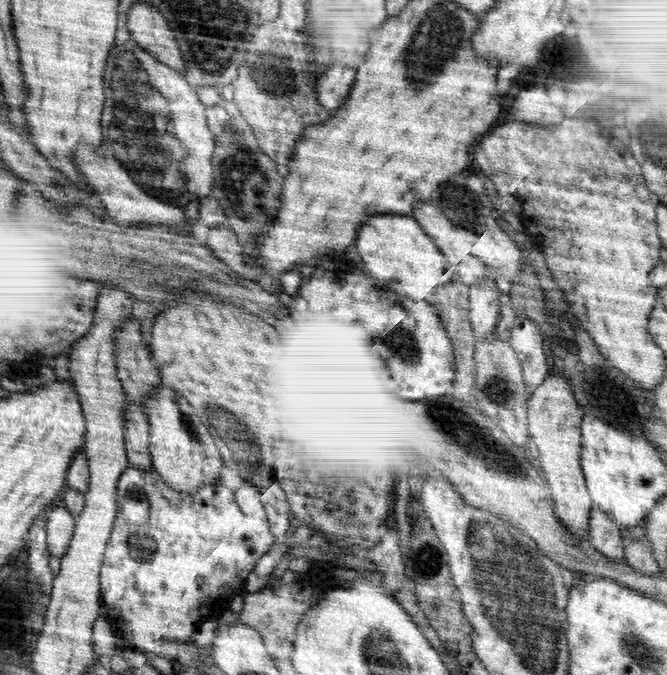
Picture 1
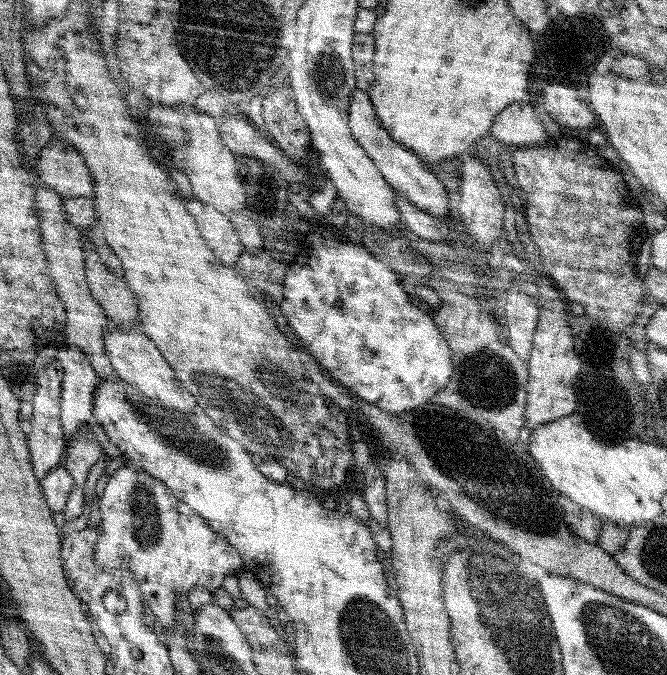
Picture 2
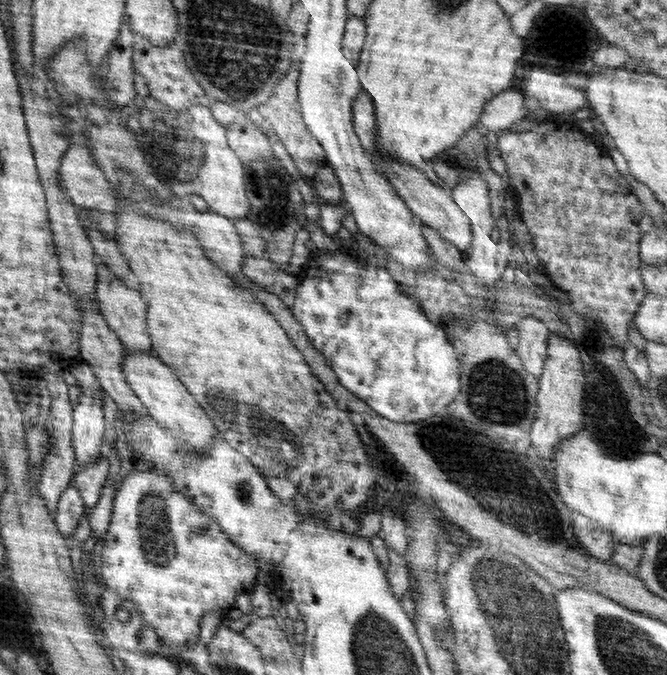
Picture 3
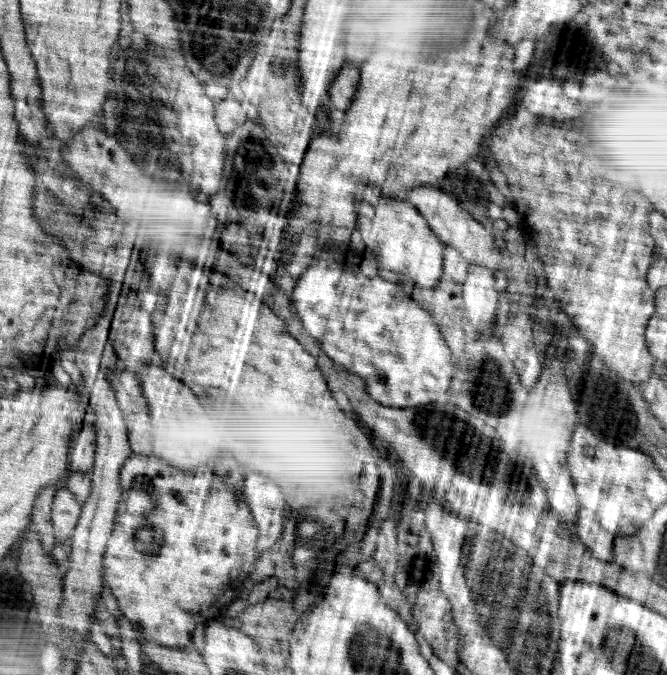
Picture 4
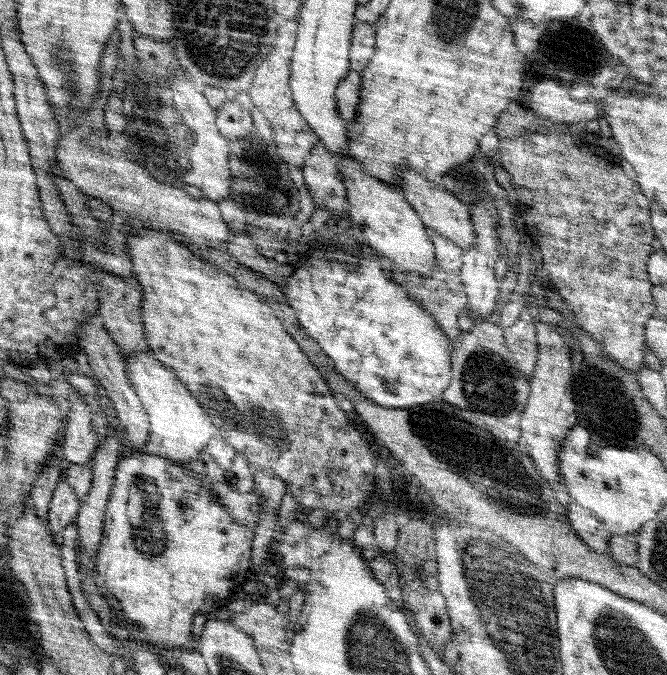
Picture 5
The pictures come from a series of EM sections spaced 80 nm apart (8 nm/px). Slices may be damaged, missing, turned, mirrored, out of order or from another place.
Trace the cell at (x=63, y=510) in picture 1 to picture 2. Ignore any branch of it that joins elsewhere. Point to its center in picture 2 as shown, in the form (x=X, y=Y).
(x=58, y=482)

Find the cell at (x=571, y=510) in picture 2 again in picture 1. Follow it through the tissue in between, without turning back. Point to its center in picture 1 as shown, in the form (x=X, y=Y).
(x=605, y=537)

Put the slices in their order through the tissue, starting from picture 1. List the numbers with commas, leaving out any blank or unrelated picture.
1, 4, 5, 3, 2

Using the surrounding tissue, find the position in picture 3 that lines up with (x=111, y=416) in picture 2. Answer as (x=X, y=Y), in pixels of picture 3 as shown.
(x=120, y=429)

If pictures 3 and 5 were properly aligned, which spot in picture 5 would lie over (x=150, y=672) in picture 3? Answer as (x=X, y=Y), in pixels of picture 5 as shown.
(x=141, y=659)

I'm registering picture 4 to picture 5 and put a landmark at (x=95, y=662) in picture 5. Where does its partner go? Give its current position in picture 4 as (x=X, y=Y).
(x=95, y=662)

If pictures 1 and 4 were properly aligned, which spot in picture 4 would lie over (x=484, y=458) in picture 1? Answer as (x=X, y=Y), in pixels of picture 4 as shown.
(x=478, y=466)

